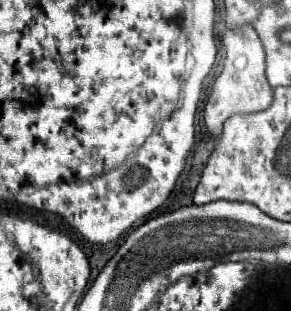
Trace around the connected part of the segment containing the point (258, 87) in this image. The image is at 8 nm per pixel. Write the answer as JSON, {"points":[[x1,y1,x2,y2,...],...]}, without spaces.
{"points":[[243,24,237,28,227,28,223,32,223,46,227,52,223,72,213,84,211,96,207,98,205,104,205,124,207,132,219,142,223,124,235,116,235,114,255,114,261,110,267,110,273,102,273,90,265,78,265,48,251,24]]}

